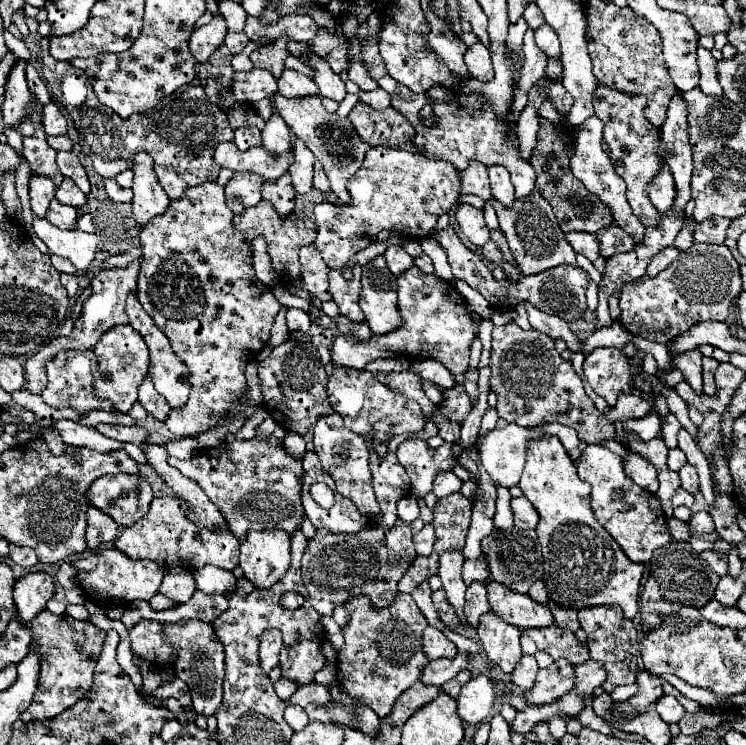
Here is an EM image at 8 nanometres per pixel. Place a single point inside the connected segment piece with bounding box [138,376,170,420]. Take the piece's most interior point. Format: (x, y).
(149, 398)

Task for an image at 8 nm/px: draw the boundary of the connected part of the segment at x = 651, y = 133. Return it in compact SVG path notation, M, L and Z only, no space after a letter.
M598 86L594 92L594 110L596 116L604 122L604 142L608 144L614 170L628 186L626 190L628 204L634 216L638 216L638 220L644 226L658 226L660 214L646 196L646 186L652 182L652 178L660 168L658 154L662 154L662 142L660 142L660 130L652 128L652 124L644 118L642 114L644 106L646 106L644 96L628 96L624 92L616 92L606 86Z

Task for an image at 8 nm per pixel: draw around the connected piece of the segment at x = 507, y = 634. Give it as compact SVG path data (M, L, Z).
M486 612L484 616L480 616L480 624L476 630L486 656L506 674L510 674L516 662L522 658L520 630L500 620L494 612Z

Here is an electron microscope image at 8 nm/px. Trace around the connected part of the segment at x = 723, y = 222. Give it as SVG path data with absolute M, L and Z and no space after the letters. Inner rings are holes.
M708 218L700 224L696 224L694 230L694 242L710 242L710 244L722 244L726 238L726 228L730 226L728 218Z

